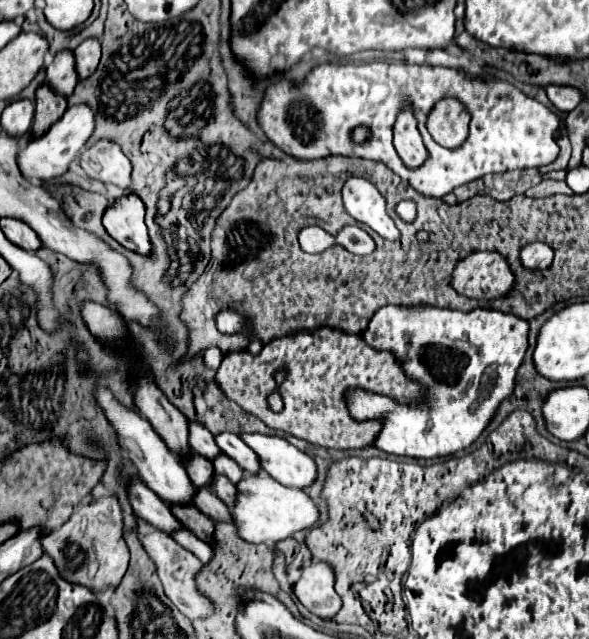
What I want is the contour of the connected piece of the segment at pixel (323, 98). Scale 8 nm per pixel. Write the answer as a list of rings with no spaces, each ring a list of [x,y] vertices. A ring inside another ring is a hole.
[[[324,63],[314,67],[304,81],[298,83],[298,89],[292,89],[292,81],[280,79],[266,87],[262,103],[258,107],[258,125],[264,135],[284,153],[296,159],[322,159],[328,155],[344,155],[344,157],[362,157],[372,161],[382,161],[394,173],[398,173],[404,181],[408,181],[416,191],[428,197],[444,197],[452,189],[466,185],[474,179],[480,179],[486,173],[502,173],[506,169],[526,169],[526,167],[544,167],[558,157],[556,133],[560,126],[559,116],[552,109],[546,109],[542,103],[526,97],[508,81],[502,81],[494,75],[474,75],[464,69],[448,69],[448,67],[430,67],[430,65],[412,65],[412,63],[368,63],[368,65],[334,65]],[[438,97],[458,97],[468,111],[472,113],[472,127],[468,139],[458,149],[446,149],[436,145],[432,135],[426,129],[426,113],[430,113],[430,105],[438,101]],[[404,105],[410,105],[418,119],[418,129],[424,137],[424,145],[428,149],[428,159],[420,169],[404,167],[393,145],[393,129],[398,113]],[[368,127],[370,137],[362,143],[354,143],[352,129]]]

